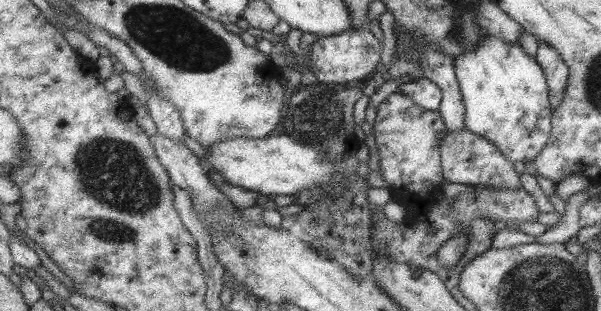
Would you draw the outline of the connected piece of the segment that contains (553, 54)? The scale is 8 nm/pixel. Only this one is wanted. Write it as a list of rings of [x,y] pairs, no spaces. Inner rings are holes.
[[[539,42],[533,57],[546,75],[551,112],[565,98],[569,69],[559,53],[547,43]]]

